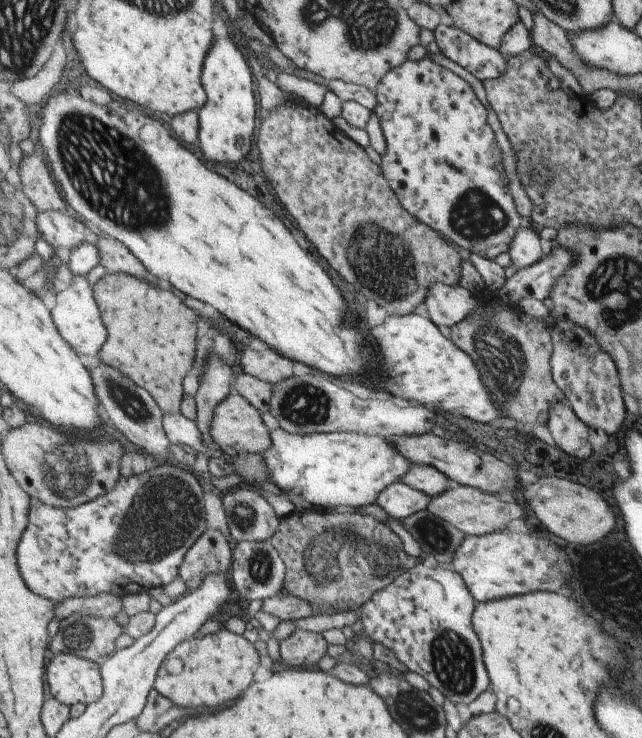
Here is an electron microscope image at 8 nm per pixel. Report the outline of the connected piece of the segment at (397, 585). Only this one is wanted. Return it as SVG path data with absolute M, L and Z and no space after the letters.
M416 562L403 576L398 576L387 588L373 595L372 600L360 608L359 618L372 641L391 650L405 668L421 675L451 702L471 704L491 686L483 664L481 642L471 624L476 603L474 593L457 571L439 566L429 568Z

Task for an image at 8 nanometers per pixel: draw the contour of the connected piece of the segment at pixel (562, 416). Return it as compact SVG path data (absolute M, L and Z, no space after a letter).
M559 402L551 408L548 439L575 458L589 458L593 452L589 444L589 427L577 416L569 404Z

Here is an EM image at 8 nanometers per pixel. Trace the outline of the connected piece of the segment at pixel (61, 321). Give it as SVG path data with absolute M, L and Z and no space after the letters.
M88 276L73 278L73 284L62 286L56 293L56 305L52 308L53 320L61 336L79 353L87 356L99 356L101 346L107 338L107 326L103 322L100 308L94 297L94 288L89 284Z

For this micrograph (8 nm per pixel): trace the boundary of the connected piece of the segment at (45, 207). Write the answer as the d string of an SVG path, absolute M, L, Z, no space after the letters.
M41 154L25 155L20 172L24 192L39 211L67 212L67 204L59 192L59 186L55 184L51 170Z

